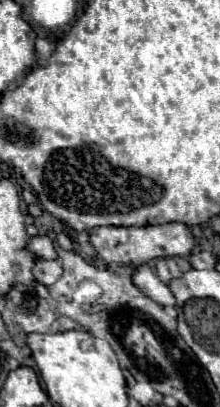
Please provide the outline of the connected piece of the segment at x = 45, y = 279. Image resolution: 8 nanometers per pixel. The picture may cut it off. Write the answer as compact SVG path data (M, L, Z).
M38 259L32 267L32 273L34 273L34 279L46 287L50 287L52 283L58 281L58 277L62 275L62 265L60 261L46 261L46 259Z

